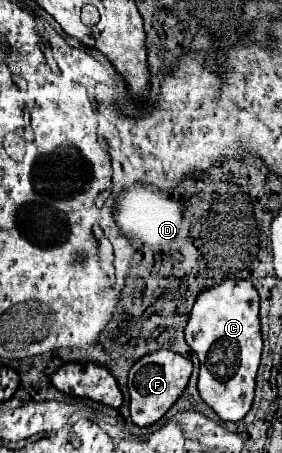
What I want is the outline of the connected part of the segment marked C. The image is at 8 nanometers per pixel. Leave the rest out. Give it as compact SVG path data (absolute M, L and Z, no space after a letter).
M224 279L204 289L190 311L186 343L200 359L198 391L222 421L240 421L254 399L256 371L262 353L258 309L258 293L250 281Z

